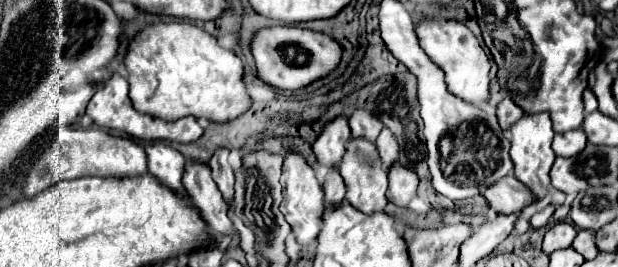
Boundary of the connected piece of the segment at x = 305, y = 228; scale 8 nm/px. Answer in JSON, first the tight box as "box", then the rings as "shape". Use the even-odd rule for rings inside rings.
{"box":[281,150,323,244],"shape":[[[287,150],[285,154],[281,184],[283,184],[281,212],[285,220],[291,224],[297,240],[301,244],[317,242],[317,234],[321,230],[321,216],[323,216],[323,184],[317,180],[315,170],[307,164],[307,160],[295,150]]]}

